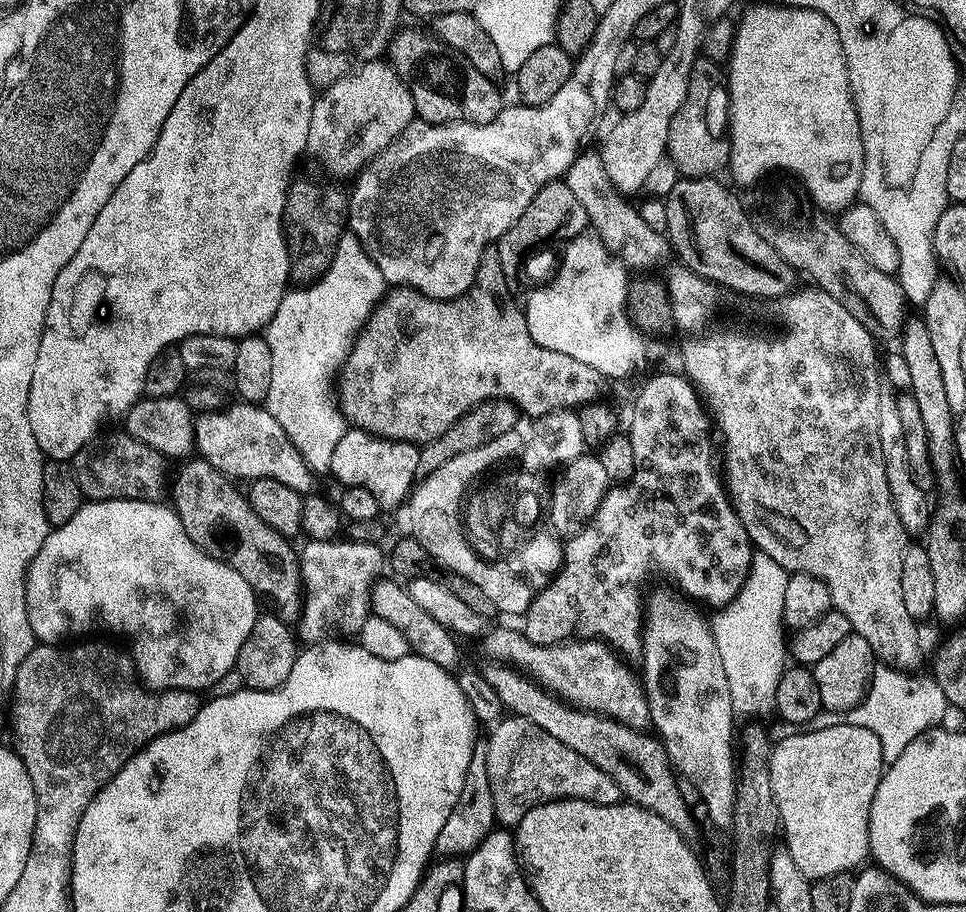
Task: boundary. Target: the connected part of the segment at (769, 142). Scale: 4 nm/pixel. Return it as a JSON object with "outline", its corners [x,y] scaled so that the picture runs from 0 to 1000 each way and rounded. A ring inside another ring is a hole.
{"outline":[[[778,9],[770,18],[770,27],[765,27],[762,44],[758,47],[758,59],[752,70],[752,91],[754,93],[754,113],[756,115],[756,152],[758,169],[756,190],[766,204],[782,203],[790,189],[799,189],[802,184],[813,184],[816,189],[828,189],[827,201],[846,229],[857,235],[869,235],[887,223],[890,197],[894,194],[894,146],[890,143],[890,125],[878,87],[878,69],[874,66],[874,56],[870,49],[863,29],[854,18],[833,9]]]}

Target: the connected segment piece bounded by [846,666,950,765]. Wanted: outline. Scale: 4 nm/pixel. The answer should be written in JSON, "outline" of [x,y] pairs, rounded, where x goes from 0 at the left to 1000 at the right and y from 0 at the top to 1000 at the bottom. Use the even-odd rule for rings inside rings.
{"outline":[[[922,730],[904,731],[894,766],[886,775],[878,777],[876,782],[877,793],[881,797],[901,800],[903,806],[909,809],[911,826],[916,839],[924,838],[930,831],[930,827],[934,827],[934,822],[938,822],[938,818],[942,818],[942,814],[946,814],[946,809],[950,809],[950,805],[954,805],[960,798],[970,797],[976,791],[973,788],[976,787],[977,780],[982,780],[983,776],[981,766],[975,761],[975,752],[971,752],[971,748],[964,740],[944,740],[948,739],[941,739],[939,736]]]}

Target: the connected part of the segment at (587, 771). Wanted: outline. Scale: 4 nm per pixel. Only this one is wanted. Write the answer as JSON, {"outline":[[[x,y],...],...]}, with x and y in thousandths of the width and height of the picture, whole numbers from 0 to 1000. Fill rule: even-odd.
{"outline":[[[526,783],[523,786],[503,807],[503,849],[507,849],[511,888],[519,905],[537,904],[538,898],[553,884],[570,877],[610,877],[616,882],[636,882],[643,876],[642,863],[635,857],[631,849],[615,840],[615,836],[578,814],[573,805],[565,805],[561,796],[553,796],[553,792],[539,785]]]}

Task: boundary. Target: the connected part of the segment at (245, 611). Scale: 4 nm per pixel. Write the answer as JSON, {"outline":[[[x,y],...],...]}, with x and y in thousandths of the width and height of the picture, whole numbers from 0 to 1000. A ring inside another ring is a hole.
{"outline":[[[97,548],[83,554],[81,564],[72,568],[72,572],[59,575],[51,582],[48,594],[43,594],[43,603],[34,612],[29,623],[29,632],[25,635],[27,643],[27,673],[31,678],[31,689],[35,691],[38,703],[43,706],[62,706],[69,697],[79,697],[82,693],[91,693],[95,688],[108,688],[112,693],[125,693],[137,701],[135,718],[144,745],[157,757],[177,757],[187,754],[194,759],[210,760],[230,743],[230,739],[241,736],[244,731],[244,723],[251,713],[251,704],[263,691],[263,682],[267,674],[265,657],[267,650],[260,645],[242,625],[231,614],[224,614],[215,610],[193,586],[188,572],[182,567],[181,560],[173,552],[159,548]]]}

